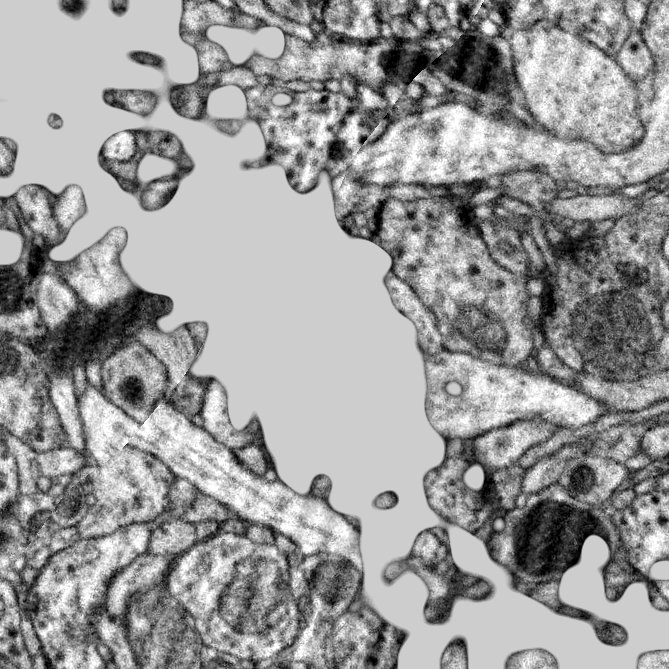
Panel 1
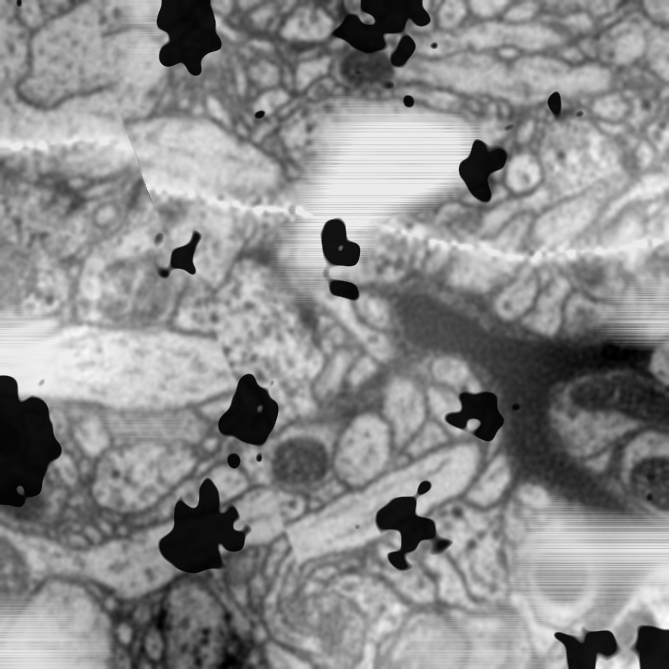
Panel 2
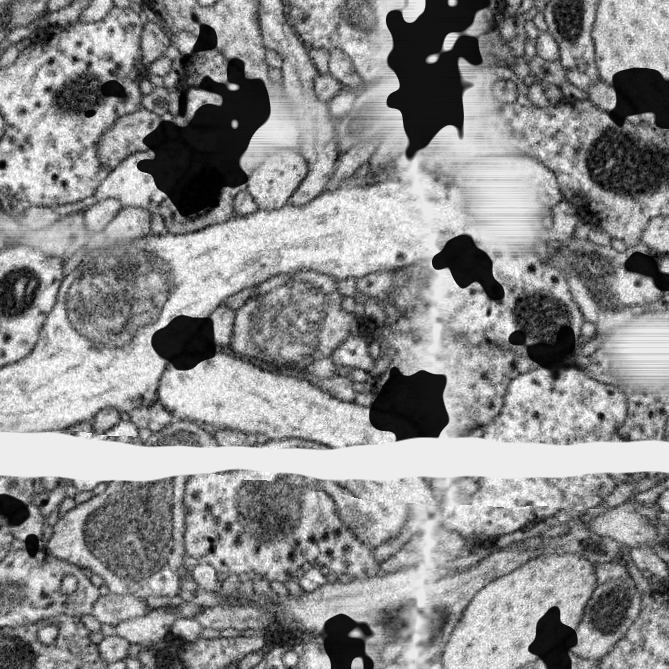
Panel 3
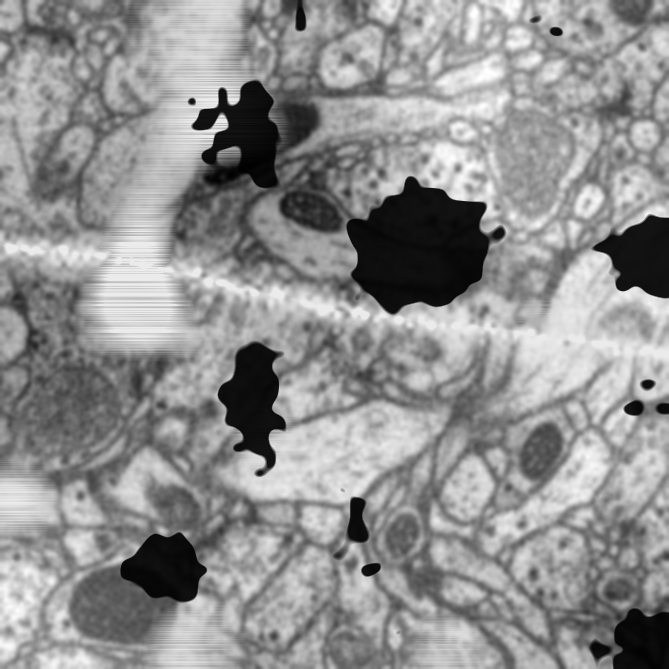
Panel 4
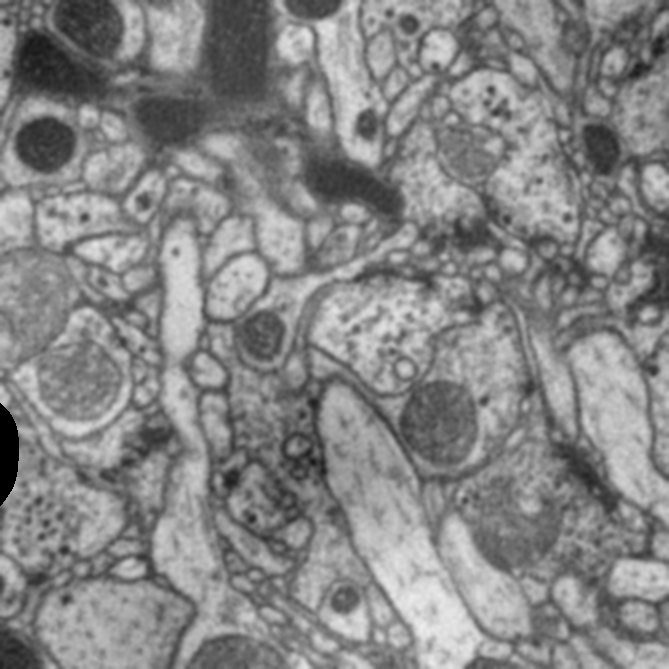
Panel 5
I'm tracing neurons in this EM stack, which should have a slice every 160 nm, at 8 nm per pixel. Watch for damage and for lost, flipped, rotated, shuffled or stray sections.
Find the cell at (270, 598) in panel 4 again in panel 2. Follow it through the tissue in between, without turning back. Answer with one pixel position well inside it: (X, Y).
(226, 482)

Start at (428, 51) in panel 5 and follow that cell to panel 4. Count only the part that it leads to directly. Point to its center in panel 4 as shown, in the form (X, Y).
(588, 200)

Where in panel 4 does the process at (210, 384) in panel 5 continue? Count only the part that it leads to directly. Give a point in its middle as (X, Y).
(322, 525)

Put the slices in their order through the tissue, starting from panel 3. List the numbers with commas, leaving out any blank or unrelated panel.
3, 4, 1, 2, 5

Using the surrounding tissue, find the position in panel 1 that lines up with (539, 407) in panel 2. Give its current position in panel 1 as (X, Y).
(44, 375)

